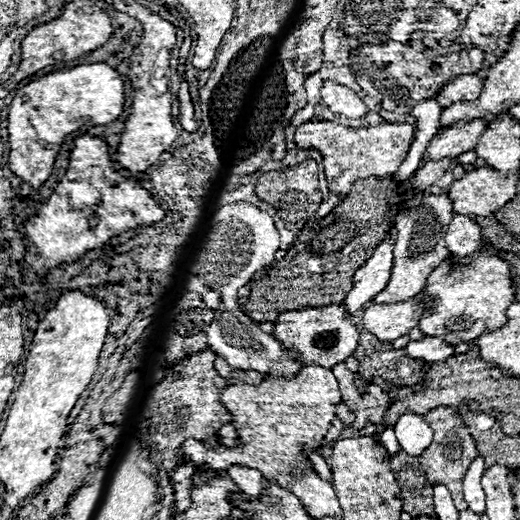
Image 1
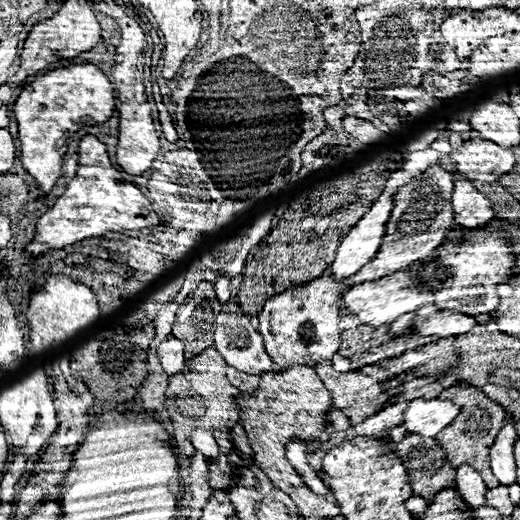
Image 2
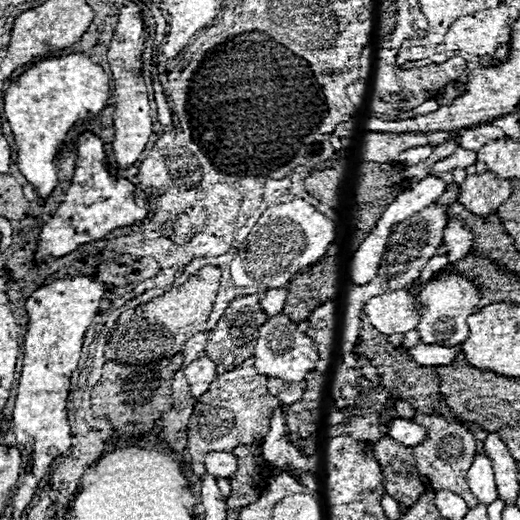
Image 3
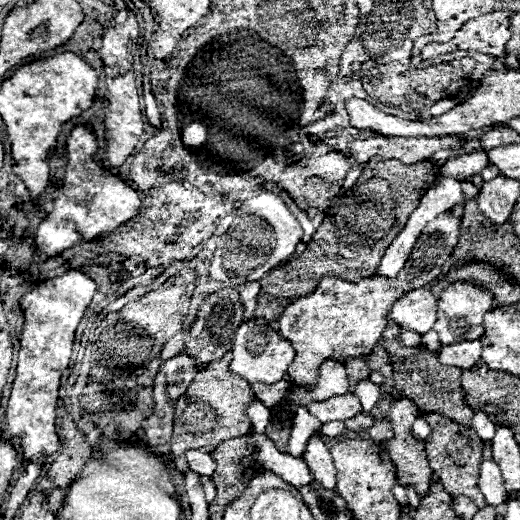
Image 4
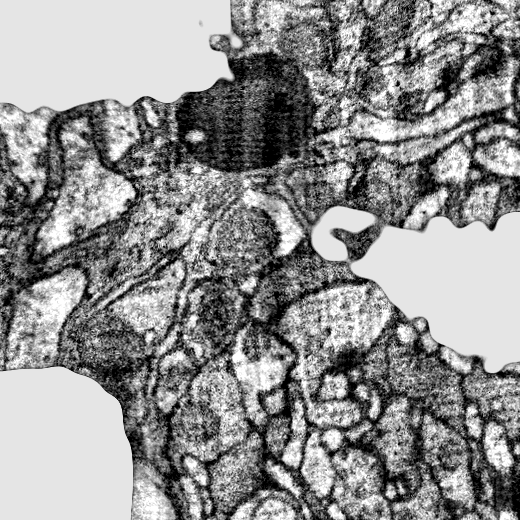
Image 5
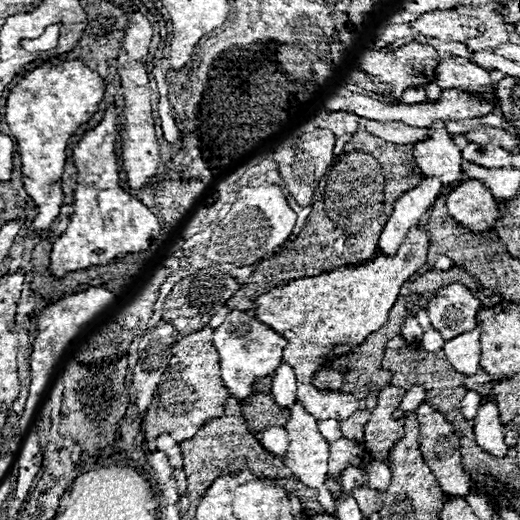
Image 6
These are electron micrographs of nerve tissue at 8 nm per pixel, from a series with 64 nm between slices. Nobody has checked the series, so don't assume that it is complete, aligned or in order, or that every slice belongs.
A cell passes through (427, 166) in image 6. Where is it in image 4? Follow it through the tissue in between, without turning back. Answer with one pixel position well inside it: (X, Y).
(467, 165)

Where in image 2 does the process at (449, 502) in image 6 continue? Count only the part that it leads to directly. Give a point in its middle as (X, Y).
(499, 498)

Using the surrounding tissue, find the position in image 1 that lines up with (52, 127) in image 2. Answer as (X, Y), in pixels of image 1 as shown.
(43, 128)

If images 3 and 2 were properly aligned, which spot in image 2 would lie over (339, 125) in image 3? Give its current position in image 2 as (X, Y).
(311, 140)

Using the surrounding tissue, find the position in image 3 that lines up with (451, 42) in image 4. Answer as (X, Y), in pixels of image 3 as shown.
(436, 42)

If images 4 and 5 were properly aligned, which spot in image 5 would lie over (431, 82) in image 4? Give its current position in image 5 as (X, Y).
(428, 74)

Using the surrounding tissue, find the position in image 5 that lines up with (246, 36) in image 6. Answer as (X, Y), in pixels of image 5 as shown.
(243, 54)

